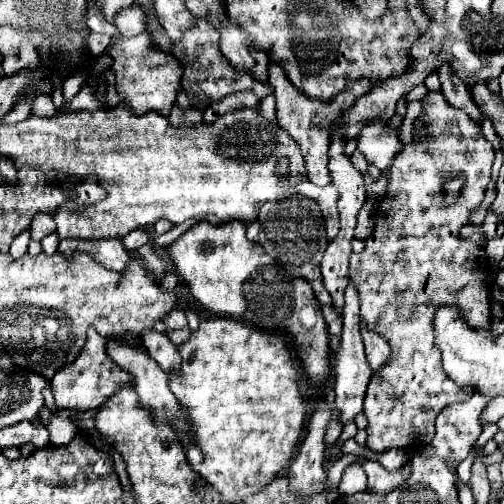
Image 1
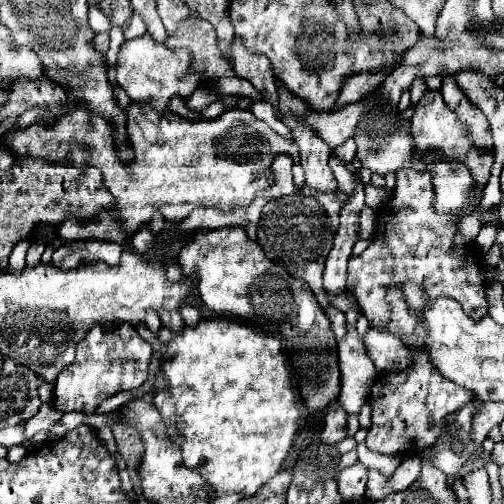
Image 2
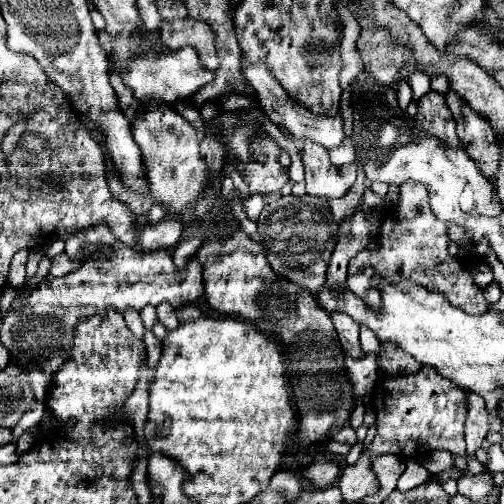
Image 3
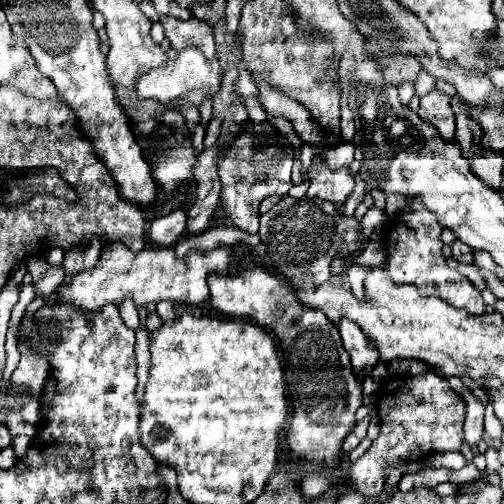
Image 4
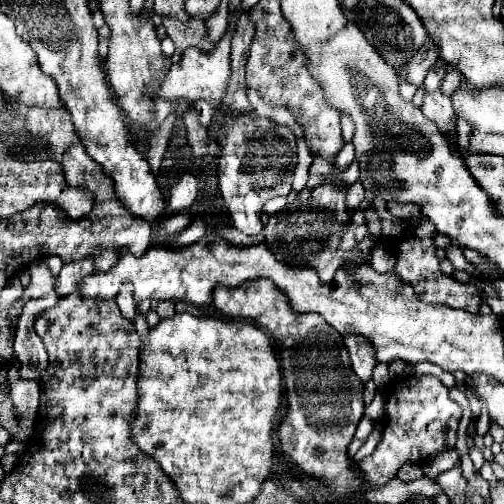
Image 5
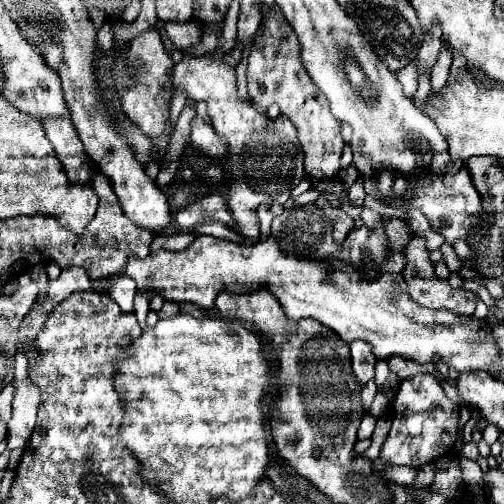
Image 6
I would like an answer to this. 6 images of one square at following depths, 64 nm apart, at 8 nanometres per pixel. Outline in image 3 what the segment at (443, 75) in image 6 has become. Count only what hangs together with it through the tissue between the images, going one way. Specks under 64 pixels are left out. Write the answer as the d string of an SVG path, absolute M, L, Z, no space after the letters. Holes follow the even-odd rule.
M414 72L408 84L414 92L414 102L418 102L426 92L430 92L430 76L424 72Z

